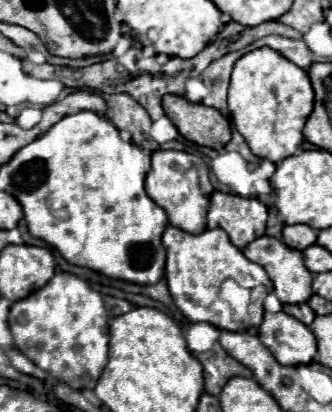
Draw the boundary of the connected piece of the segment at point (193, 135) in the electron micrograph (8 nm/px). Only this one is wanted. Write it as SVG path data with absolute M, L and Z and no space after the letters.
M166 94L162 106L186 140L214 150L222 150L230 142L230 122L216 108L192 104L176 94Z

